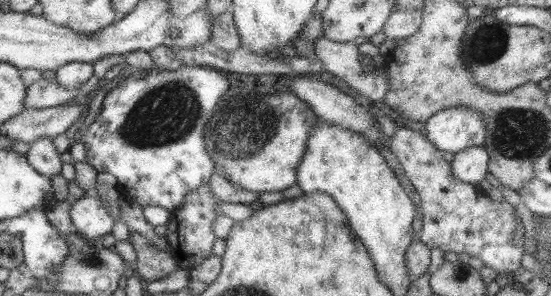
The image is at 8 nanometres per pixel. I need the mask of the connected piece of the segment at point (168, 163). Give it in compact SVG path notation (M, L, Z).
M180 65L175 70L150 68L149 70L137 70L132 72L132 74L128 74L126 78L122 78L115 87L104 94L102 101L98 103L100 110L93 111L94 119L92 123L88 123L84 135L79 139L79 141L84 144L86 163L92 166L92 169L96 170L96 173L106 172L112 174L112 176L116 178L116 189L119 193L121 193L121 195L128 194L141 208L144 206L158 206L169 212L179 208L180 204L182 204L182 200L184 200L184 194L188 194L190 190L194 190L199 188L200 185L206 184L214 171L214 162L212 162L212 158L210 158L208 152L206 152L203 134L204 127L206 127L206 123L209 122L210 117L212 117L216 105L221 102L222 93L228 89L228 81L226 81L224 77L226 77L226 74L221 71L212 70L210 67L190 67L185 65Z

